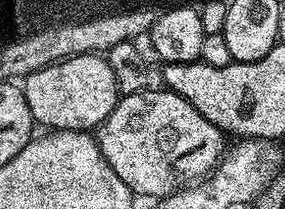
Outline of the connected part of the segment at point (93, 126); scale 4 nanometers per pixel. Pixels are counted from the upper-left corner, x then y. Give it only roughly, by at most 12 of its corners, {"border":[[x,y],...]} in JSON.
{"border":[[107,57],[25,77],[37,127],[95,131],[121,97]]}

